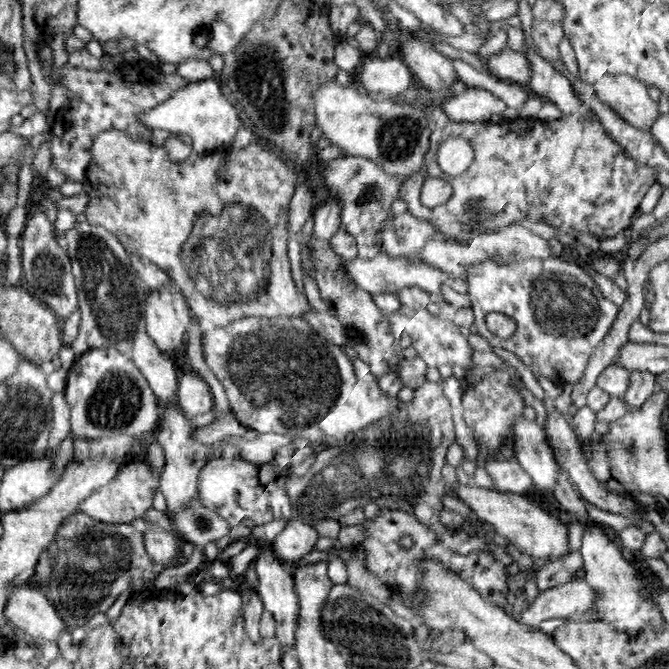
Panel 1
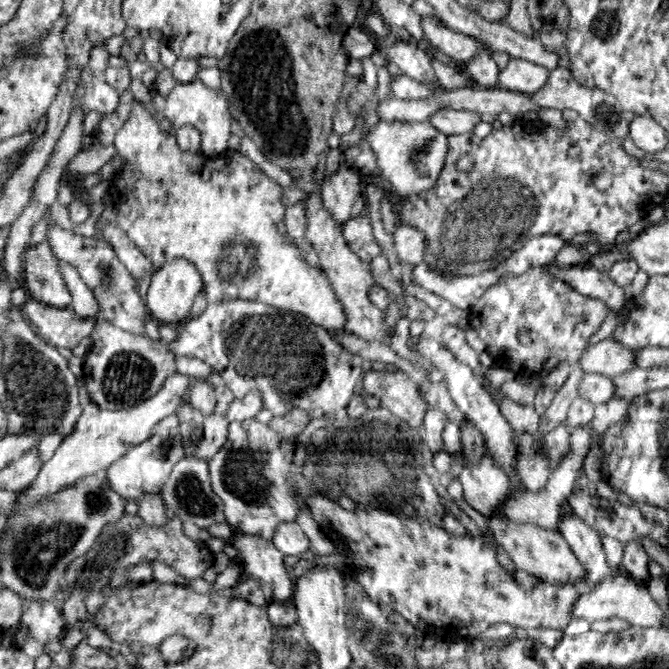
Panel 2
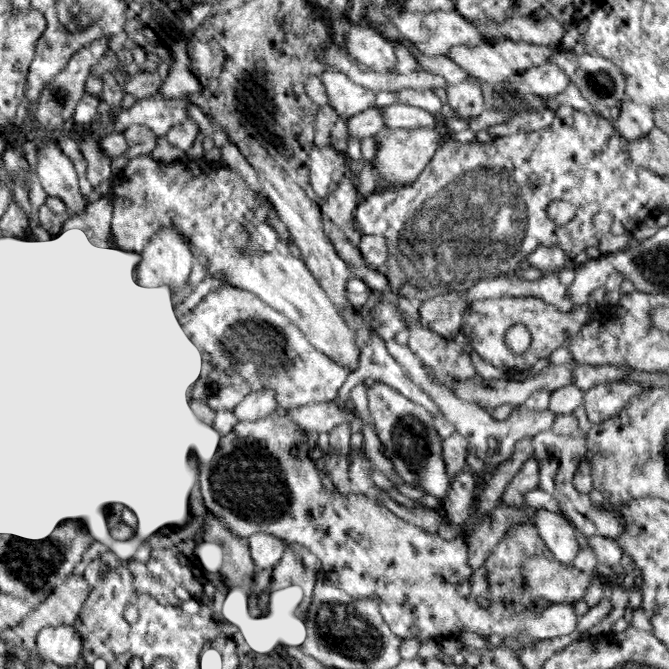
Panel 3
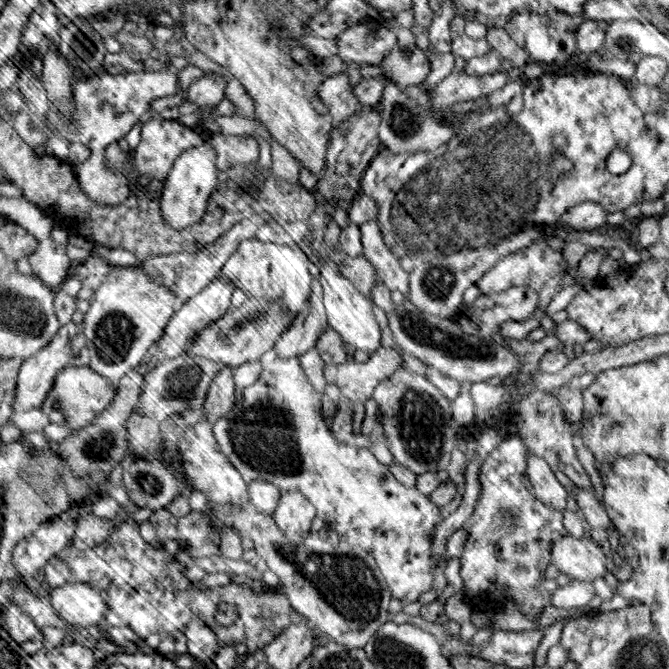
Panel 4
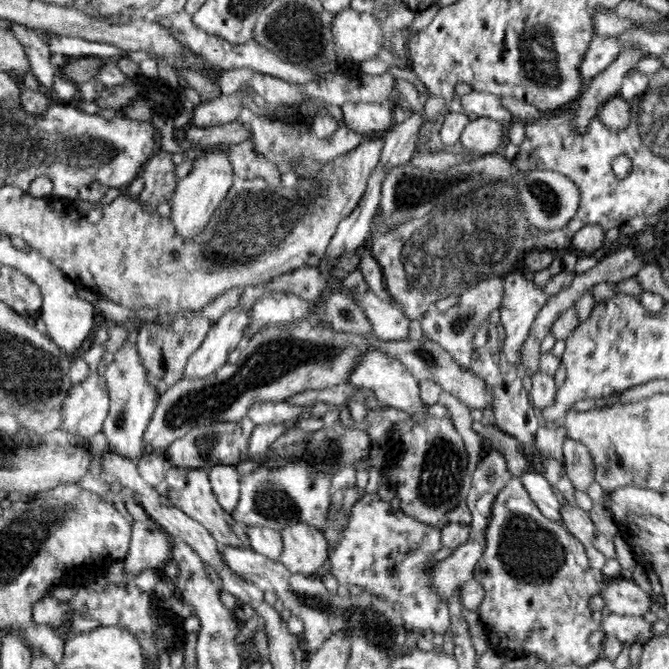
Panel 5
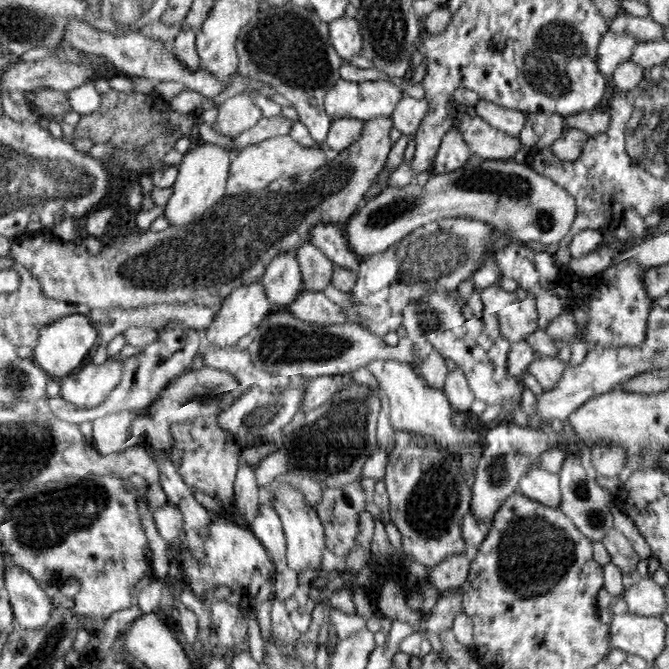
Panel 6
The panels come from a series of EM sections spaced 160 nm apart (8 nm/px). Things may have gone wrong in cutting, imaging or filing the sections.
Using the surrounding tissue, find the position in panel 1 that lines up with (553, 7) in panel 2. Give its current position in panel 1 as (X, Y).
(568, 3)

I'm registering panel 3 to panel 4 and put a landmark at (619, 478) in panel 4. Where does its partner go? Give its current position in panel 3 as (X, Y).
(623, 515)

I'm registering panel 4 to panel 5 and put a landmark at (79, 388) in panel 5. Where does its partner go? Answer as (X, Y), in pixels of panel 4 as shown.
(63, 330)

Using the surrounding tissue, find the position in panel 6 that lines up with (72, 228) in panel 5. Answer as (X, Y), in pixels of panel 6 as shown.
(60, 251)

